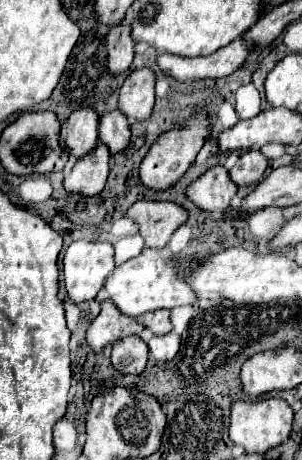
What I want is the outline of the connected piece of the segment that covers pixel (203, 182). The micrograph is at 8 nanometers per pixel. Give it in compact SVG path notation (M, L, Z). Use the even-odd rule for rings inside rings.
M212 167L186 189L186 199L192 201L200 211L220 215L230 207L236 193L238 187L230 183L228 171L224 167Z

